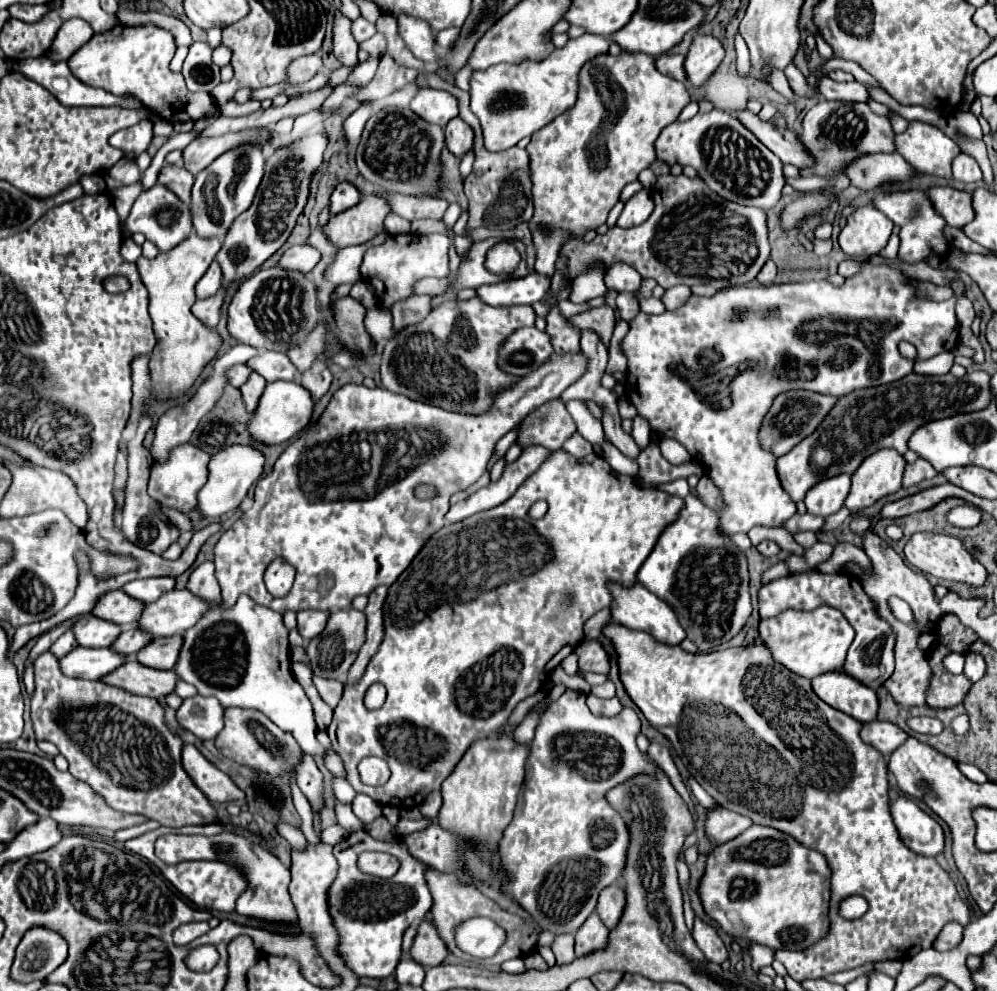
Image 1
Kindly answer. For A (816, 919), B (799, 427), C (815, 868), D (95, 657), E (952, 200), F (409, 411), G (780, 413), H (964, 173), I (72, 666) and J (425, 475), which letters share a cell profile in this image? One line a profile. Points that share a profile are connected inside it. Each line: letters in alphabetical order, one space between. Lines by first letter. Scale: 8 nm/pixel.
A C
B G
D I
E
F J
H

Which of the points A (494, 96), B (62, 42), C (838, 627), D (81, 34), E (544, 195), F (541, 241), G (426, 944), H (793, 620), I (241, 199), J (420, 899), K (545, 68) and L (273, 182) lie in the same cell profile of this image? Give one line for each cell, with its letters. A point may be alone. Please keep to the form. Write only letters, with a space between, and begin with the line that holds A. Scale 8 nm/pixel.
A K
B D
C H
E F
G
I
J
L

